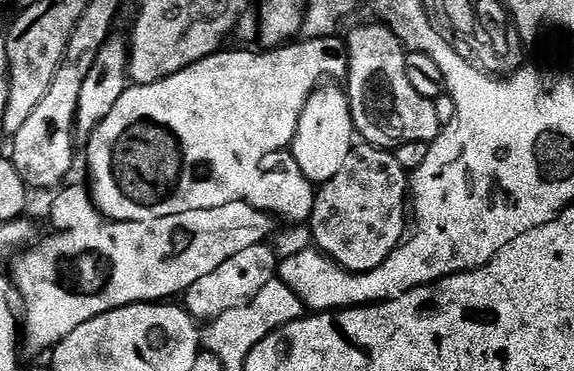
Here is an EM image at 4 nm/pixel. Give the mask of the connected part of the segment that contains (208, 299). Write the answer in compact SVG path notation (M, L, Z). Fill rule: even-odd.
M269 243L248 246L248 250L228 258L228 262L224 262L224 266L219 266L217 270L212 270L212 274L192 282L192 286L184 294L186 311L194 317L195 321L211 322L230 310L246 306L278 275L280 256L277 256L270 247Z

